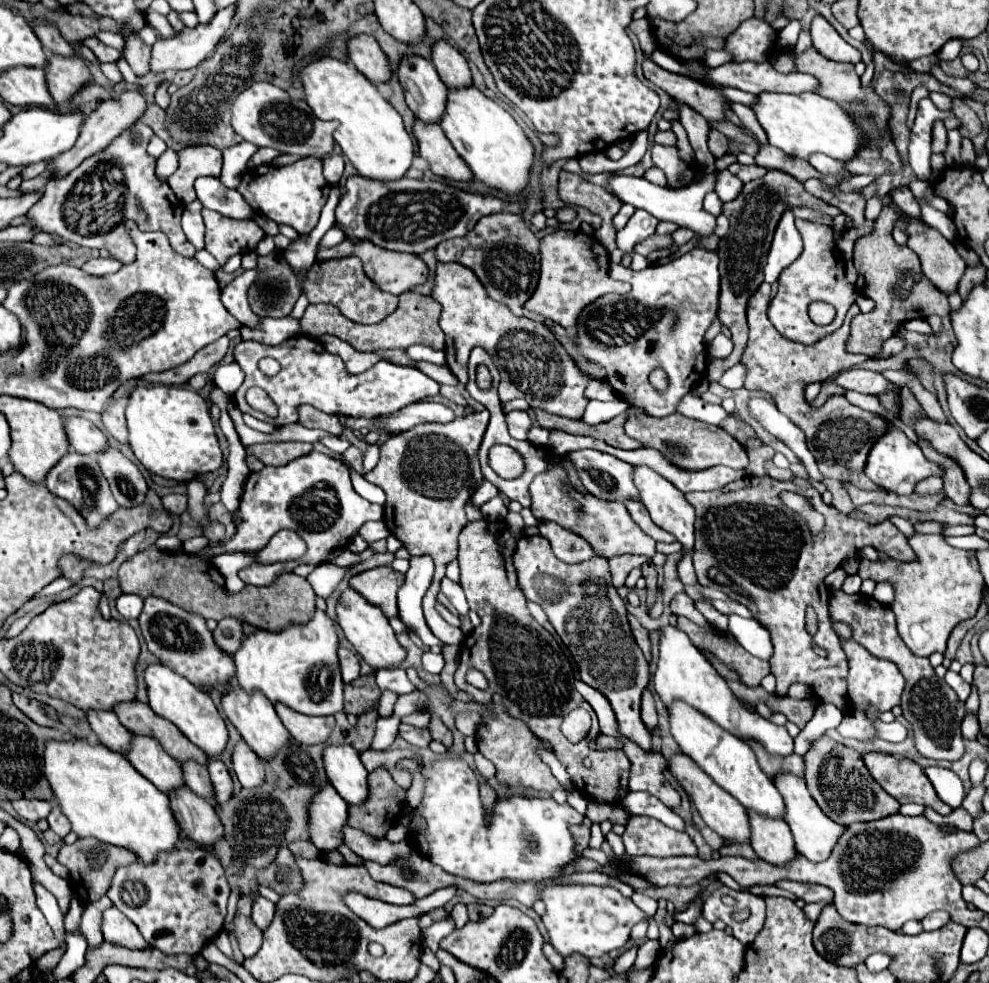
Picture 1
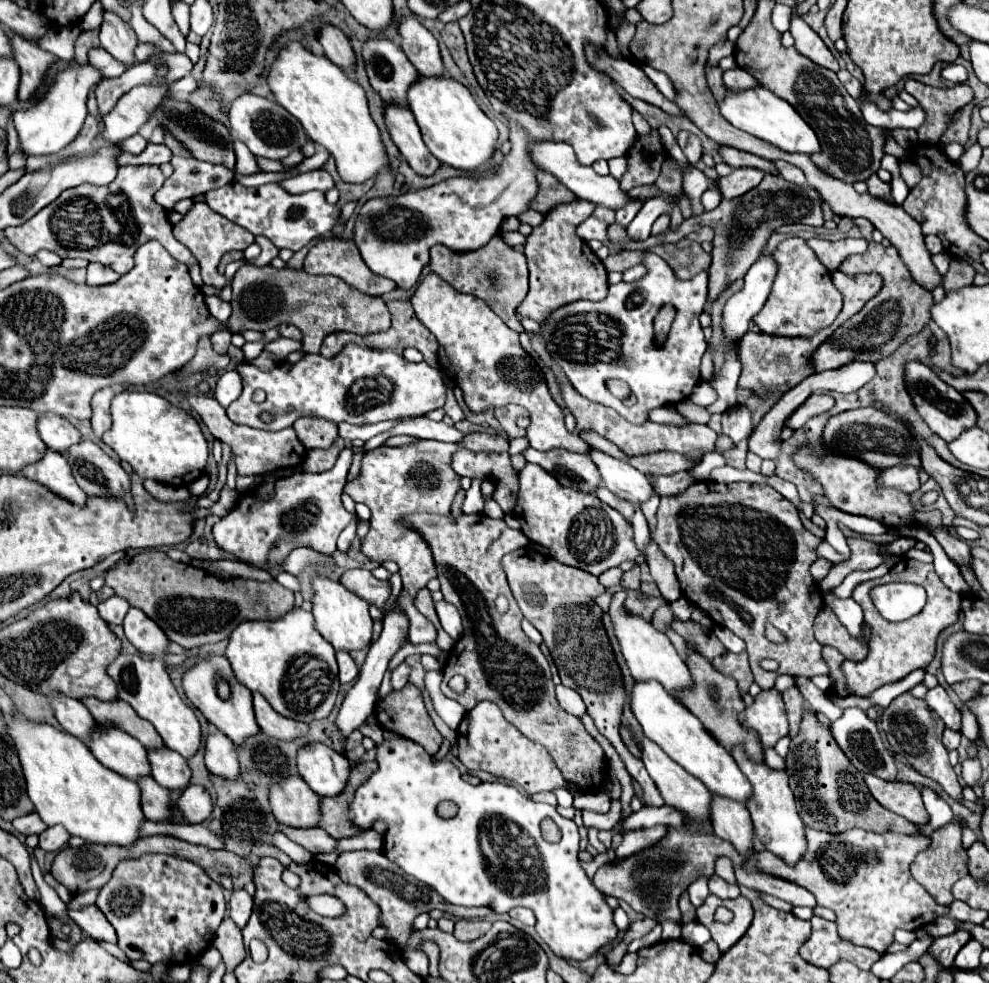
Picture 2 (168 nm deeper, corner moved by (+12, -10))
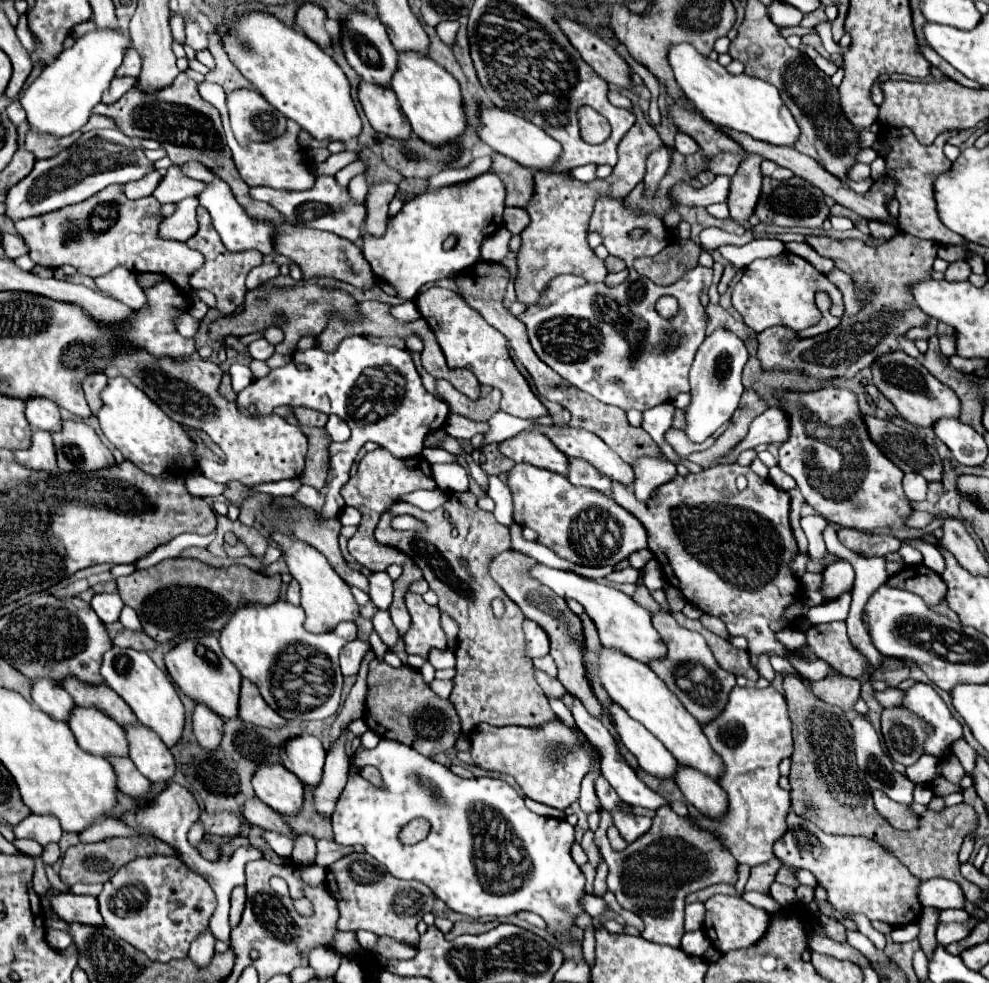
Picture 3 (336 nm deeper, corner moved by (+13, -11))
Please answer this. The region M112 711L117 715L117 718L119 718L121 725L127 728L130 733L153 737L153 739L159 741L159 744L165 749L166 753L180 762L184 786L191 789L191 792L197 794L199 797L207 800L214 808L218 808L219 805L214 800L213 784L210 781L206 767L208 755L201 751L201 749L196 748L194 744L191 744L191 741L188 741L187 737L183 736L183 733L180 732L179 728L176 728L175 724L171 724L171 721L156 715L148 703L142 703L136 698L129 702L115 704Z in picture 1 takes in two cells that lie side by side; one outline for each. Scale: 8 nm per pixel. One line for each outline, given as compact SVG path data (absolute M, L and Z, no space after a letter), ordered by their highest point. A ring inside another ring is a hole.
M135 698L115 704L112 711L130 733L153 737L176 761L193 760L202 765L208 763L208 755L191 744L175 724L156 715L148 703L142 703Z
M188 760L180 762L183 772L184 786L191 789L191 792L207 800L214 808L218 808L218 804L214 800L213 784L206 765L197 763L197 761Z

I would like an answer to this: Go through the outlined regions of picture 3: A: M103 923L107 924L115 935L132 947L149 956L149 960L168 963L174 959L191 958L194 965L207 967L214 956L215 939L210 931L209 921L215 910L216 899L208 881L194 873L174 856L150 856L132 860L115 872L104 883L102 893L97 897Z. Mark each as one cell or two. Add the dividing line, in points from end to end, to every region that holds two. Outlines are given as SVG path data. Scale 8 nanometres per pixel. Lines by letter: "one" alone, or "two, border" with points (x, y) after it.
A: two, border (208, 927), (202, 930), (190, 943), (188, 956)

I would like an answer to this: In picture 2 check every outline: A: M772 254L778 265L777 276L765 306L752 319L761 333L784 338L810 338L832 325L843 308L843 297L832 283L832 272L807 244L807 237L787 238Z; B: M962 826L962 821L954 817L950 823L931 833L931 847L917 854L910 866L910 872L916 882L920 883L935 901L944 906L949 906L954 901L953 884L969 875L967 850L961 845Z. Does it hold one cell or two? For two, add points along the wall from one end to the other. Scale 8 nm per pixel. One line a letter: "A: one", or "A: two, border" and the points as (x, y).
A: one
B: one

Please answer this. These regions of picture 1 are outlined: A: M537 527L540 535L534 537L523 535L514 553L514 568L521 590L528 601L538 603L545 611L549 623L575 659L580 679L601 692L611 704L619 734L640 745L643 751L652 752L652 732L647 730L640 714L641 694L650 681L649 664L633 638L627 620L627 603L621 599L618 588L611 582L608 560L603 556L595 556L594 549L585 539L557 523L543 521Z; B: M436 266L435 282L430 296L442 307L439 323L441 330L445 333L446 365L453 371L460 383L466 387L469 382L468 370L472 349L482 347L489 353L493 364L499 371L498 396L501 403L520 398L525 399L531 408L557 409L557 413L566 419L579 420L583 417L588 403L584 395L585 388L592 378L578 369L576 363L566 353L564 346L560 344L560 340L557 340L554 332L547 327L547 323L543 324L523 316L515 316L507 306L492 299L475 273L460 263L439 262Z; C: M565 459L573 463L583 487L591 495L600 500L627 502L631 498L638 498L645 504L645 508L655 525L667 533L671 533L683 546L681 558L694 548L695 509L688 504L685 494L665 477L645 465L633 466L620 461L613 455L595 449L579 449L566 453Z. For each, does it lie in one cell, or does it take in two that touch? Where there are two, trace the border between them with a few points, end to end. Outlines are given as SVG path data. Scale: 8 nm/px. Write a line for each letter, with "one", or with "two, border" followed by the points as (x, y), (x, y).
A: two, border (540, 535), (548, 541), (551, 551), (564, 562), (583, 562), (595, 556)
B: one
C: two, border (634, 466), (632, 481), (637, 490), (638, 497)

